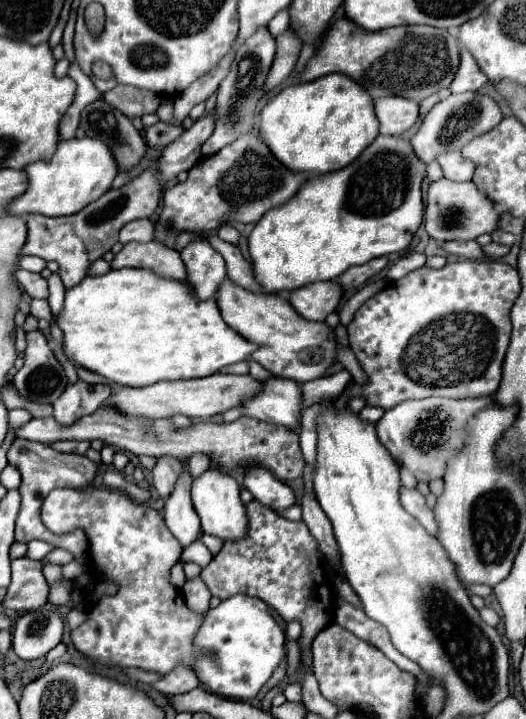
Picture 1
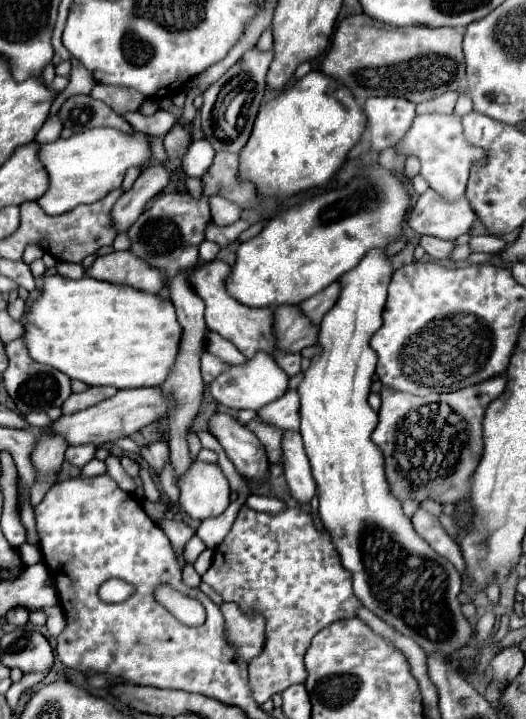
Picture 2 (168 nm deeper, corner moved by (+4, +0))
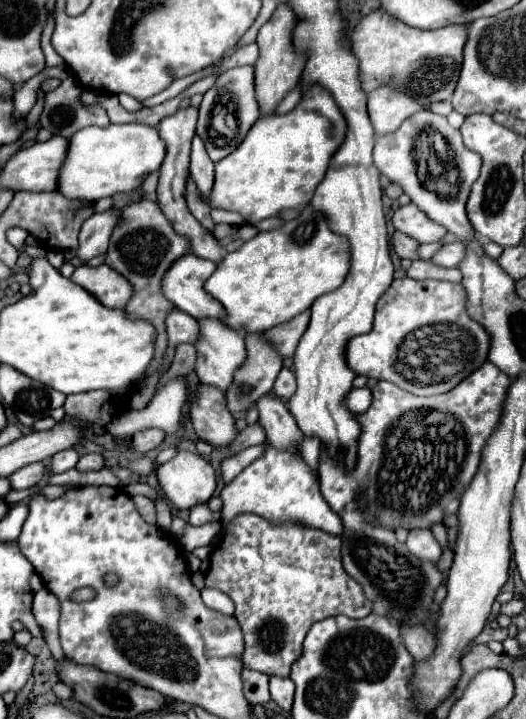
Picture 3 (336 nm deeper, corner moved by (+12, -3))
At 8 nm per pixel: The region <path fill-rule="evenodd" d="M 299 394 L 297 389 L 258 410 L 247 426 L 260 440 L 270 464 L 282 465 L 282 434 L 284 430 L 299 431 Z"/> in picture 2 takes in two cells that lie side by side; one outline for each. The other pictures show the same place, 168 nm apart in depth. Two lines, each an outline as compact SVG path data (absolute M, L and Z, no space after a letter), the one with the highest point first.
M297 389L285 392L284 396L258 410L257 416L263 425L272 425L280 430L299 431L299 394Z
M259 416L247 424L249 430L252 430L253 434L256 434L258 440L260 440L266 457L270 464L282 465L282 434L283 430L280 430L272 425L263 425L263 422L259 420Z

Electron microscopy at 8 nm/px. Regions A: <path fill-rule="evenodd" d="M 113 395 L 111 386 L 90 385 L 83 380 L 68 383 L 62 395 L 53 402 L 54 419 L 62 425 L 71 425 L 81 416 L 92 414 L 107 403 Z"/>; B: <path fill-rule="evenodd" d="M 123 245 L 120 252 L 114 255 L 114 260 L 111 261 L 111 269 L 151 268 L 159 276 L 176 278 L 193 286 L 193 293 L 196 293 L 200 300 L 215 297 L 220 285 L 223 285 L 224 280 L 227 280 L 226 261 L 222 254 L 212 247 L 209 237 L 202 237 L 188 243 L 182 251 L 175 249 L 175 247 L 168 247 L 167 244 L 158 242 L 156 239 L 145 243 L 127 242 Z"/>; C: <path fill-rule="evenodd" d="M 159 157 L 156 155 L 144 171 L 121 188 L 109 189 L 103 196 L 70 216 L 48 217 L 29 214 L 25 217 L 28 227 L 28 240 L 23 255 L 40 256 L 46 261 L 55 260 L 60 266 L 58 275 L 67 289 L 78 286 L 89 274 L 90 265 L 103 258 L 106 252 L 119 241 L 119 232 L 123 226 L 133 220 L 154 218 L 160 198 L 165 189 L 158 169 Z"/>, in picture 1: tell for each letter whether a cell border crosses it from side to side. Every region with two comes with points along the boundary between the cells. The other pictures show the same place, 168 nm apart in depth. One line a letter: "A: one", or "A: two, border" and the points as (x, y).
A: one
B: two, border (181, 251), (180, 257), (186, 271), (183, 280)
C: one

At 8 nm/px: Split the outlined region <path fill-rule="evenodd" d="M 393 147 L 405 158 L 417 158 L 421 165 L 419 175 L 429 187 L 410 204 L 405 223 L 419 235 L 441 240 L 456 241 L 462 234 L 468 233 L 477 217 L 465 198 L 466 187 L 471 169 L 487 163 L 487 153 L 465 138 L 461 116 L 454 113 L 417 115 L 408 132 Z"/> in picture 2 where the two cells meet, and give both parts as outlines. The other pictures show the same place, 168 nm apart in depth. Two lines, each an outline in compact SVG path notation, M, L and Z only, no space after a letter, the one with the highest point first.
M454 113L415 116L408 132L400 137L393 147L405 158L417 158L421 165L419 175L426 180L429 189L451 203L465 197L471 169L475 165L487 163L487 153L465 138L461 116Z
M429 189L417 199L410 204L405 223L419 235L456 241L462 234L468 233L477 220L465 197L451 203Z

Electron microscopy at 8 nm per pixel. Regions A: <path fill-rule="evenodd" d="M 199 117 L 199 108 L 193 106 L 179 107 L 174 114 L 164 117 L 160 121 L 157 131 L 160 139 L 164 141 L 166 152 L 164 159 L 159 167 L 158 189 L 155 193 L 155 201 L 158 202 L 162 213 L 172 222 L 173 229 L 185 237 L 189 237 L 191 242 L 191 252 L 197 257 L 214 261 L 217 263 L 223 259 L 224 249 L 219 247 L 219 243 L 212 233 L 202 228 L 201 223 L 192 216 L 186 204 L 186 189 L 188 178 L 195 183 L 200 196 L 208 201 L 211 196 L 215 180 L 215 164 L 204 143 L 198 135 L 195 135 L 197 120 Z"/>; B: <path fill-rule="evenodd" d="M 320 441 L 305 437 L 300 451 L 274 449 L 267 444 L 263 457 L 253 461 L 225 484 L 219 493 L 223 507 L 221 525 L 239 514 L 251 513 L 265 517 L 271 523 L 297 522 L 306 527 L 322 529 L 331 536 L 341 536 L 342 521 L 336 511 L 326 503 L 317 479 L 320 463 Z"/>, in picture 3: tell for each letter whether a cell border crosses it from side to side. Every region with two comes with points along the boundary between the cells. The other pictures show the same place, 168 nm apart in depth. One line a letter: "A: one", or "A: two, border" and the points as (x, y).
A: two, border (195, 135), (190, 143), (189, 177)
B: two, border (300, 451), (303, 462), (316, 476)

